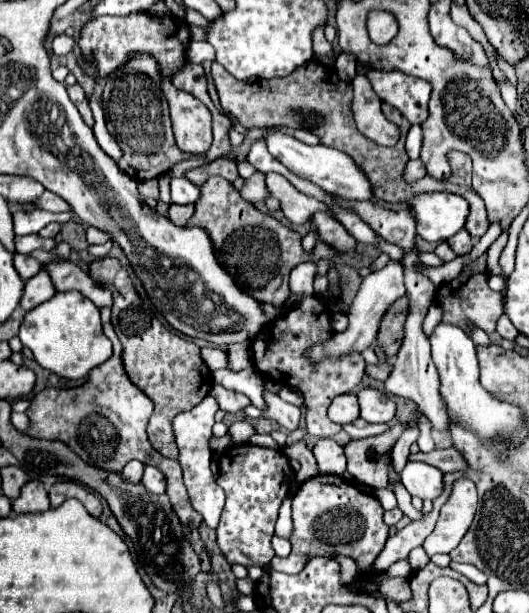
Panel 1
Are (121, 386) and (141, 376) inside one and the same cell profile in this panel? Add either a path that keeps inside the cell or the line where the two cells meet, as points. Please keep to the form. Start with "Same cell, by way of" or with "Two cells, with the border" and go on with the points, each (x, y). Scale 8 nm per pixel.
Two cells, with the border (114, 329), (122, 345), (121, 357), (123, 367), (131, 383), (134, 383), (154, 403), (154, 411), (147, 427), (148, 434)

